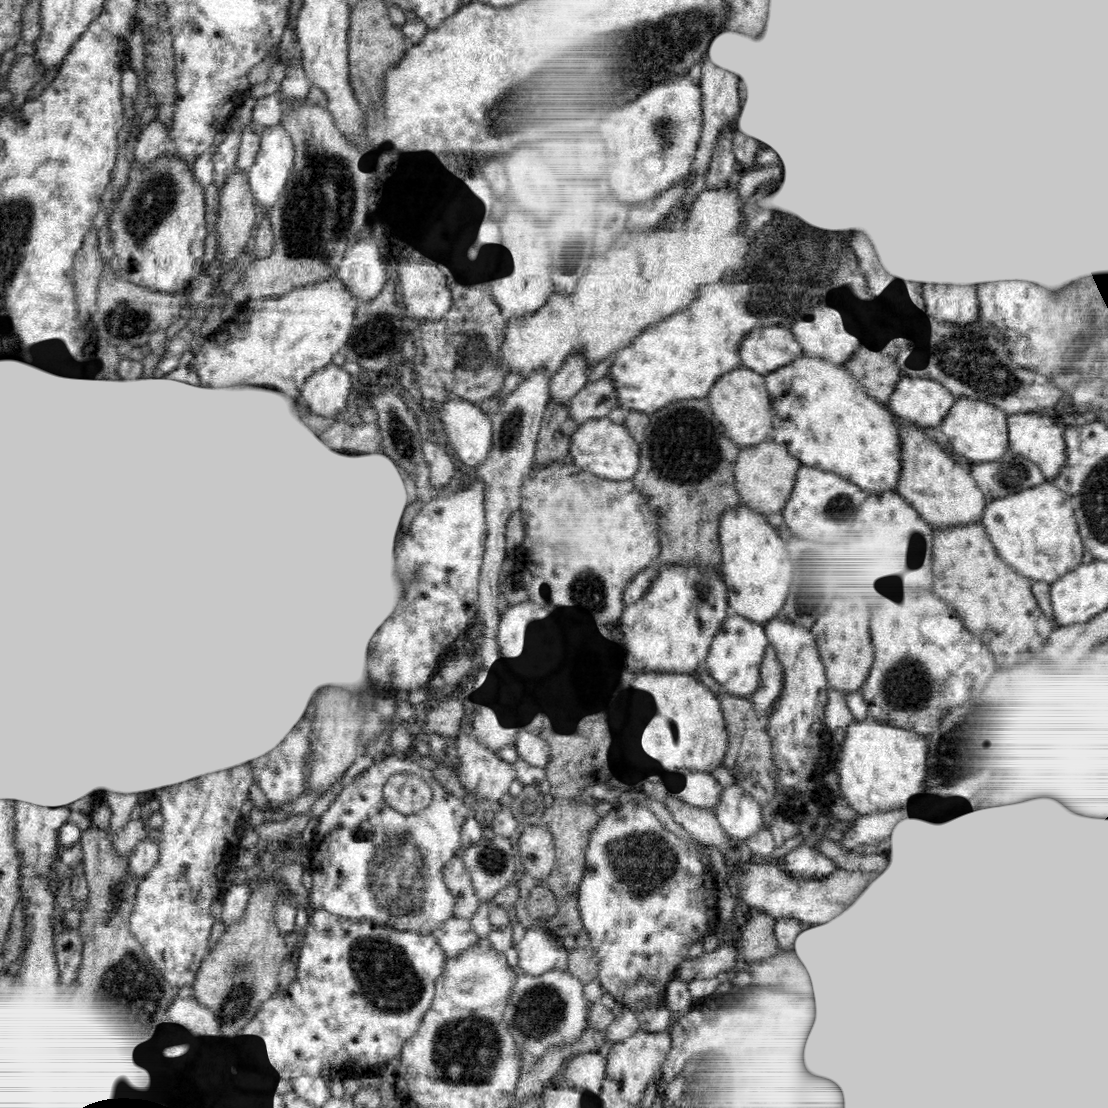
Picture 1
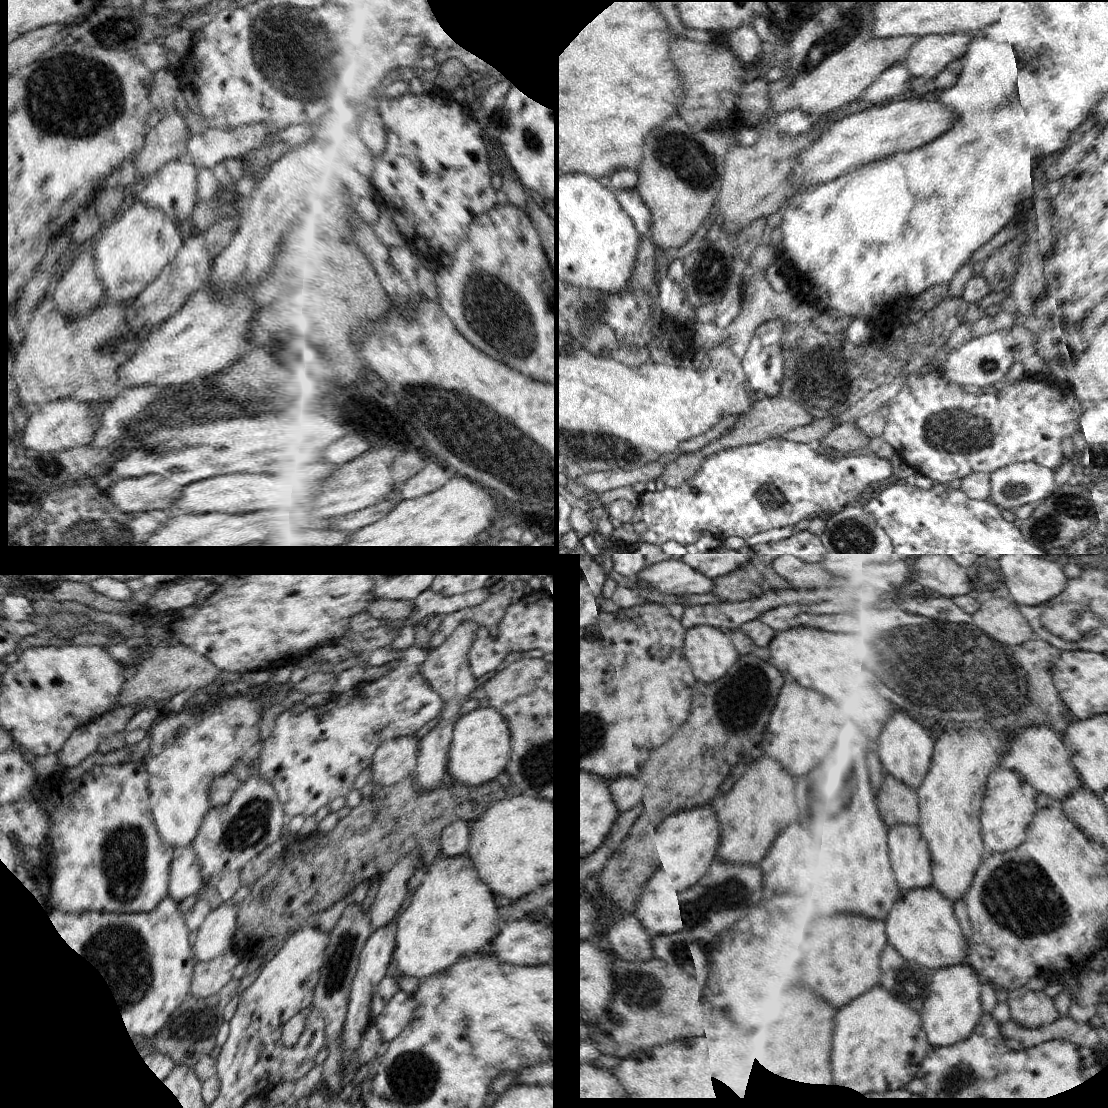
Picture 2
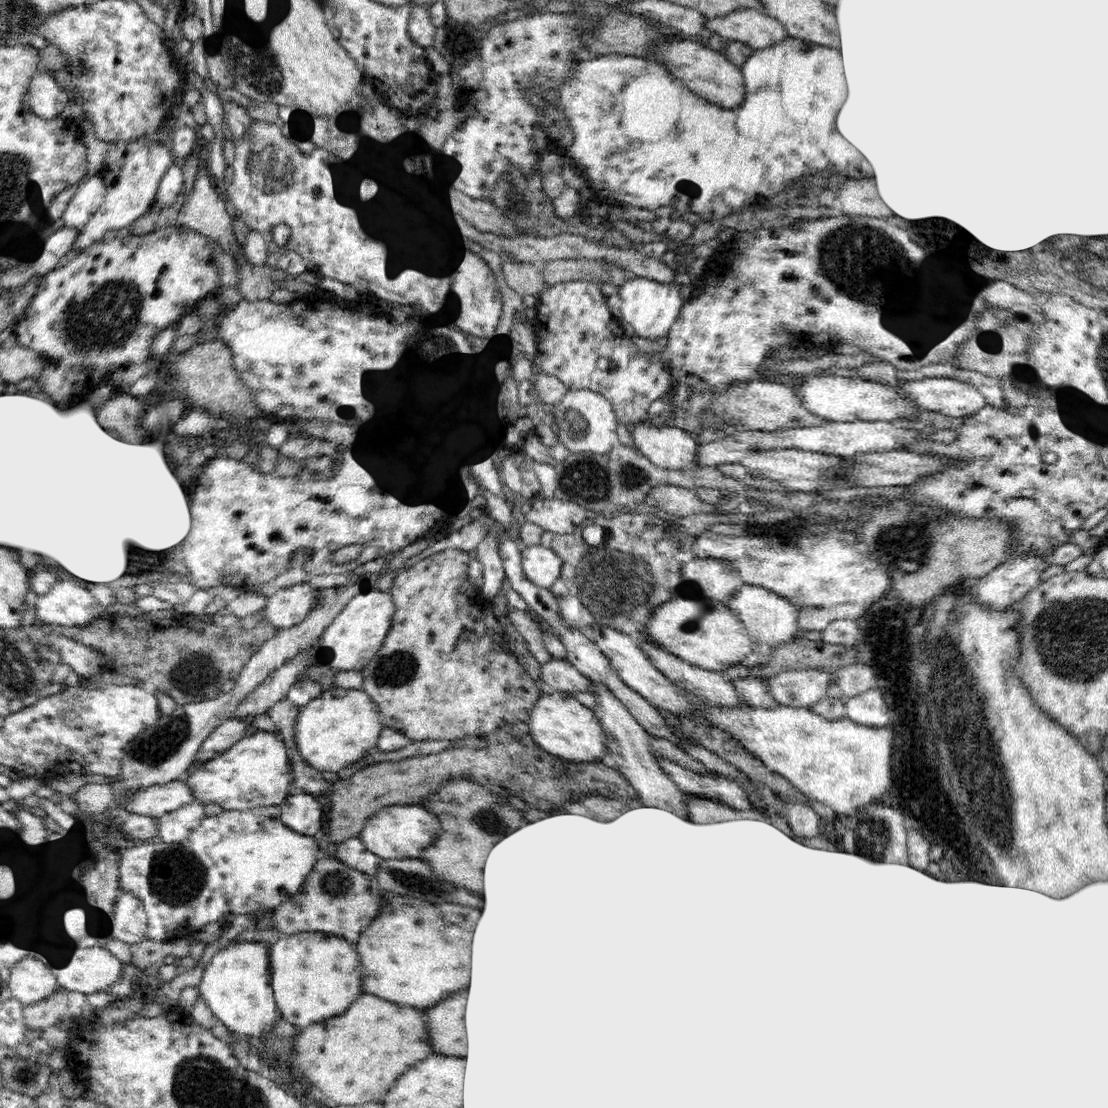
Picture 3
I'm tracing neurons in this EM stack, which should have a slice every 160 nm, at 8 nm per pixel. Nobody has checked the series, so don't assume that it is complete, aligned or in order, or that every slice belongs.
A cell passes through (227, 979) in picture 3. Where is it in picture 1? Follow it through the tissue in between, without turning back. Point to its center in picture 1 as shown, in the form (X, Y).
(881, 767)

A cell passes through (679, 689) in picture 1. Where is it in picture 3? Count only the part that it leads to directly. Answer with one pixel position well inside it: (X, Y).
(253, 772)

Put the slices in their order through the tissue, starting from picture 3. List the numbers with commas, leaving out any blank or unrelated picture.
3, 2, 1

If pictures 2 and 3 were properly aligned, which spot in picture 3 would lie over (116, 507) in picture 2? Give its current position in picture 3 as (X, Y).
(675, 558)

